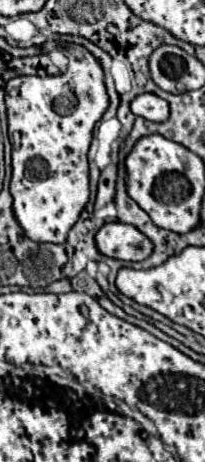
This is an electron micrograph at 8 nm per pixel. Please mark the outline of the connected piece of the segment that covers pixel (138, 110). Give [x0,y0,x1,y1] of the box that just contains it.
[131,94,169,122]

